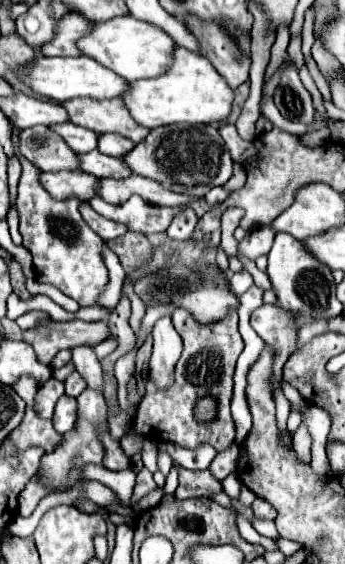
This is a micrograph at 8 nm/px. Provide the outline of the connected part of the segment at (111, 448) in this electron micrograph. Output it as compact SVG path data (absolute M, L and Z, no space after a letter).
M110 432L102 434L102 442L104 442L104 448L106 448L104 466L108 470L126 470L126 468L130 468L130 460L124 456L120 444L116 440L112 440Z

